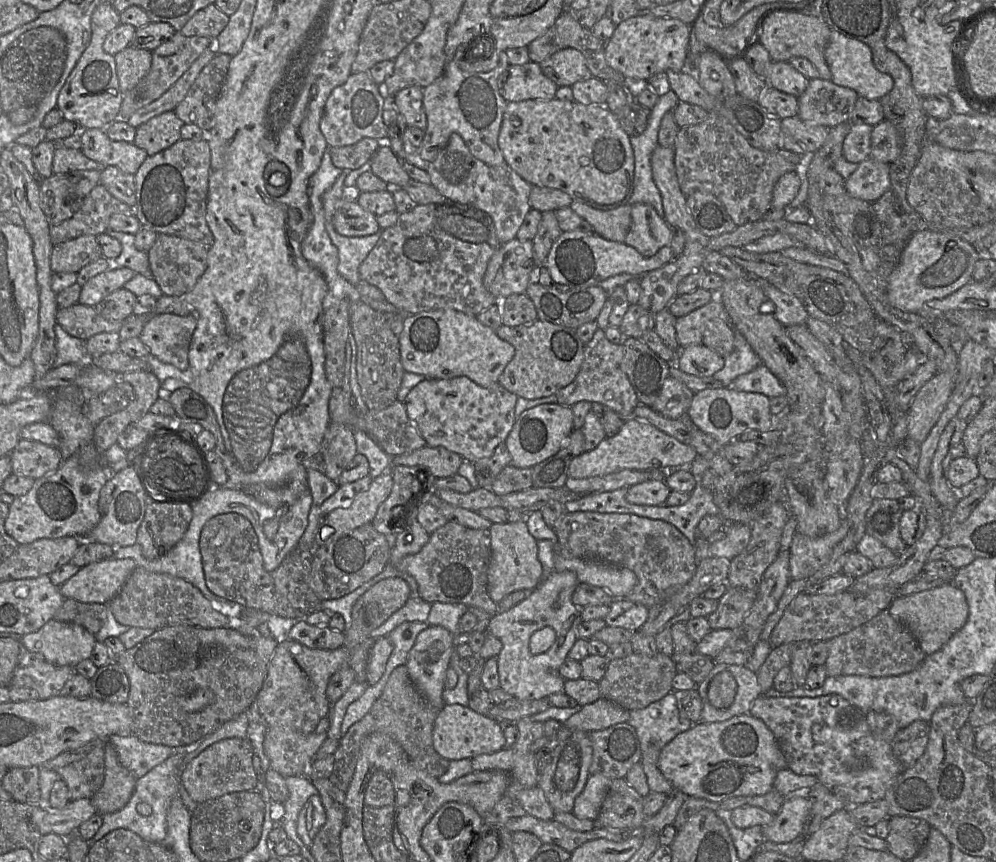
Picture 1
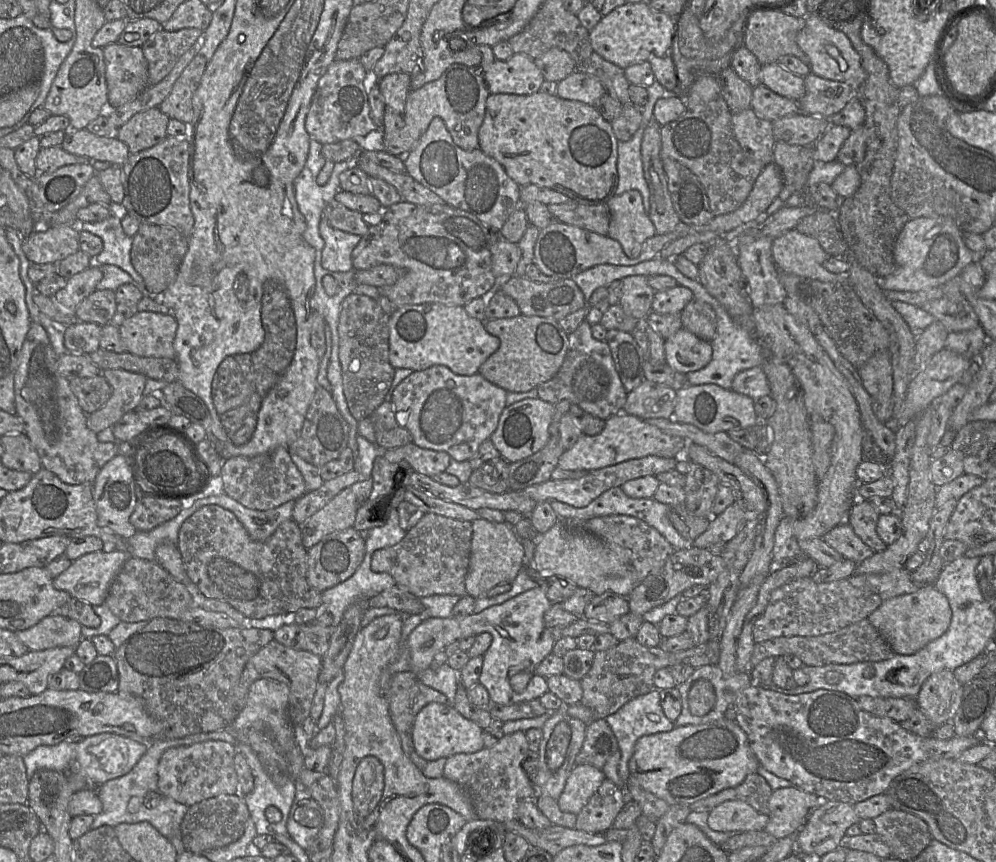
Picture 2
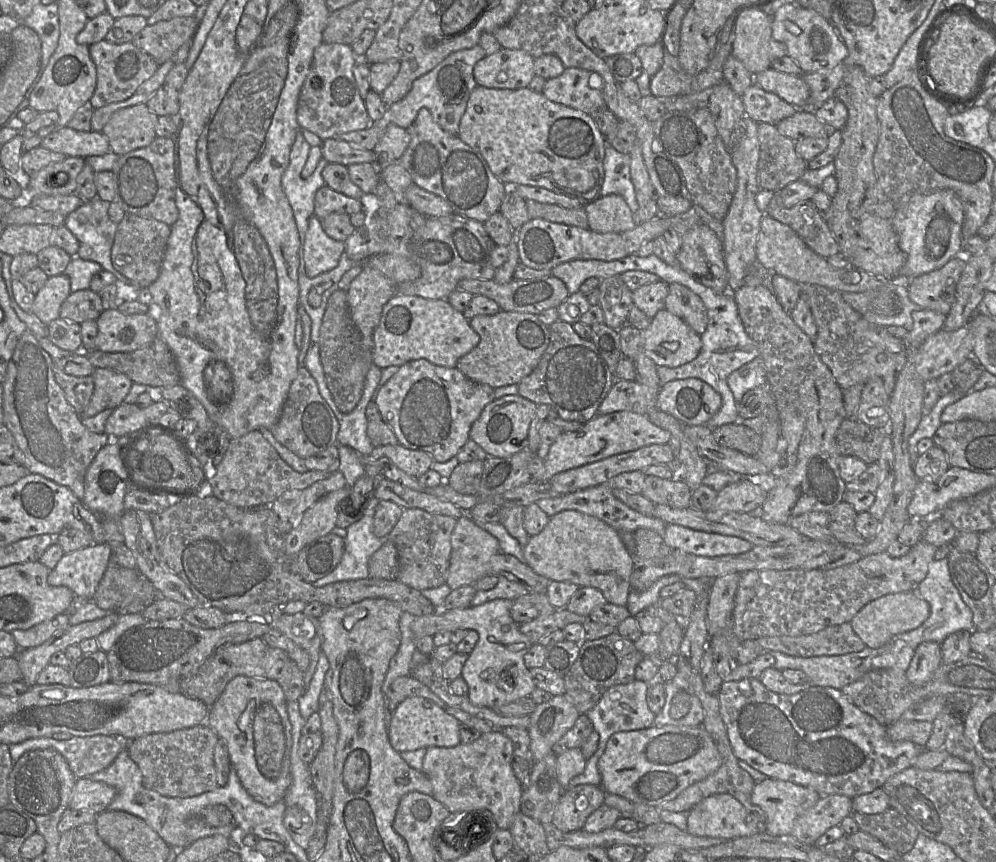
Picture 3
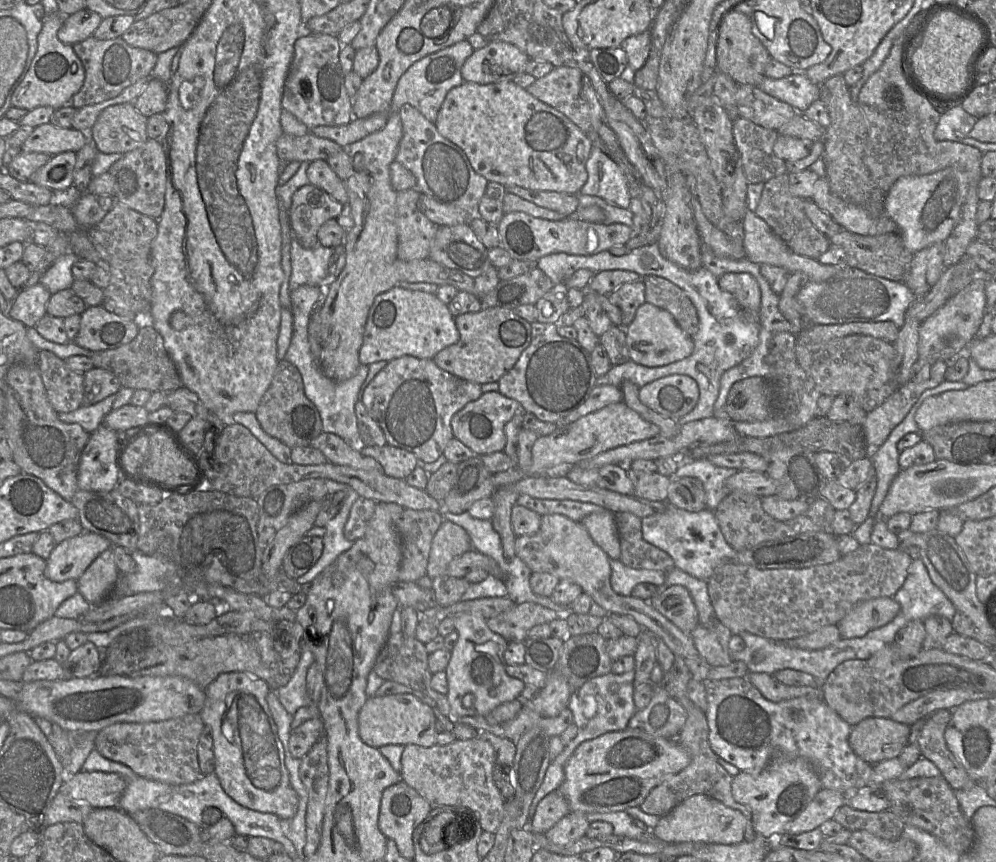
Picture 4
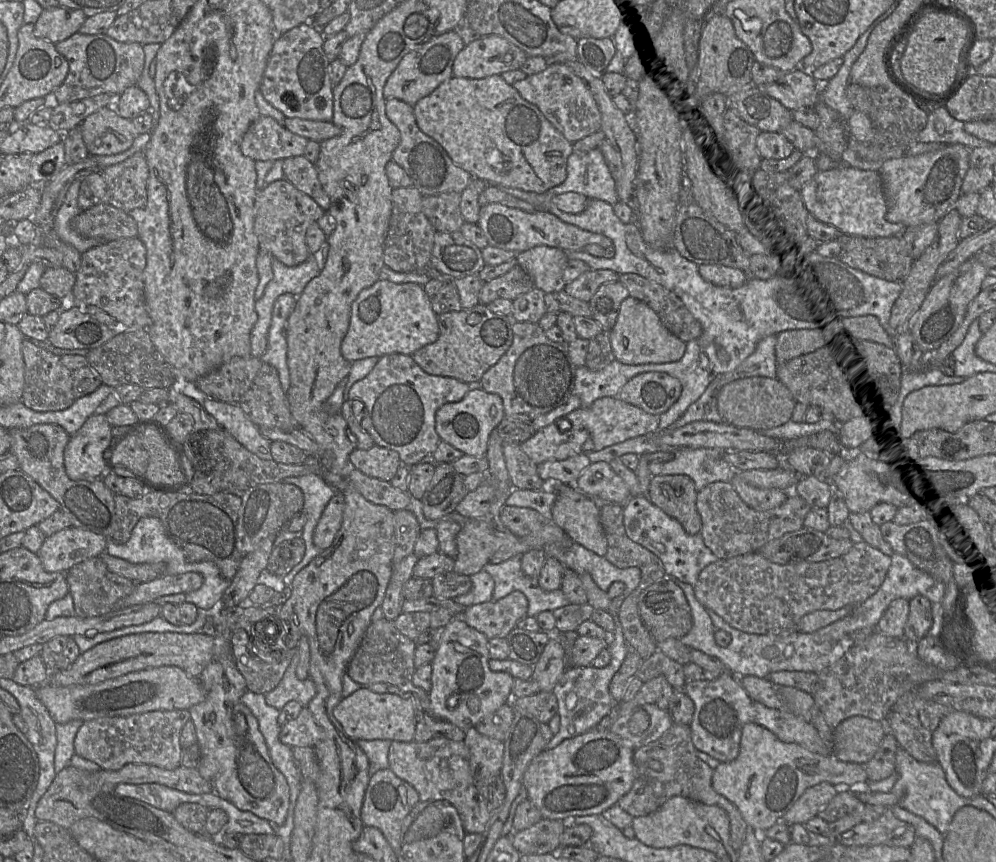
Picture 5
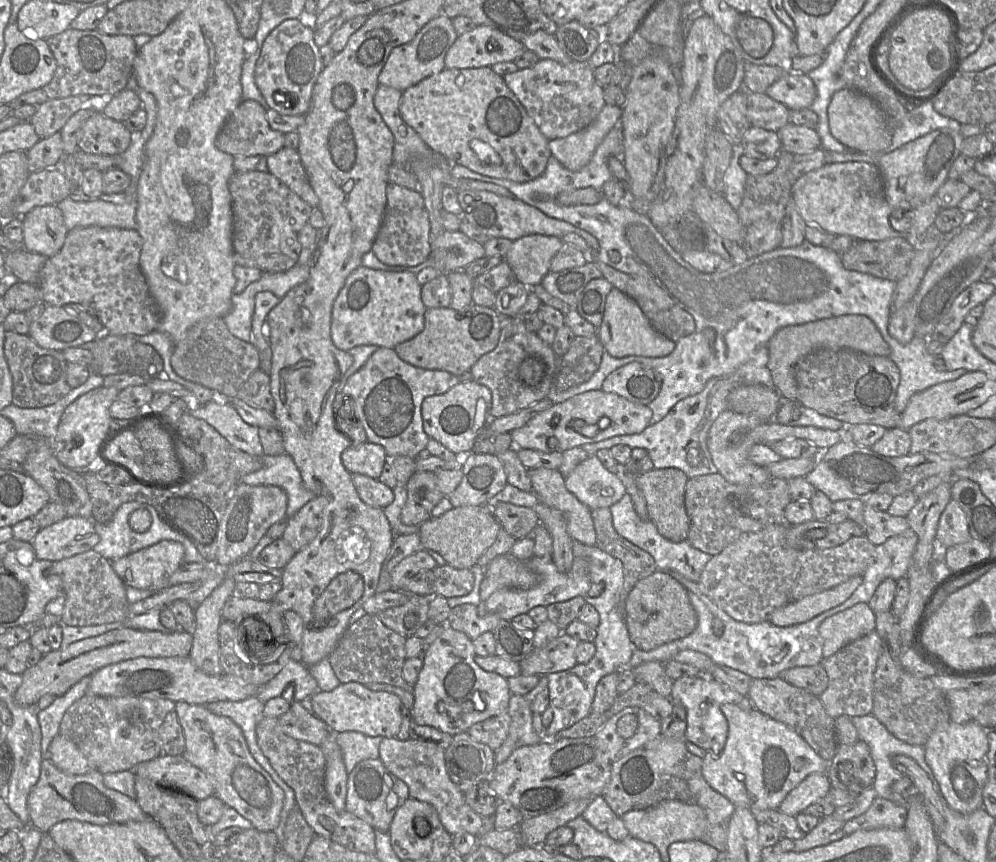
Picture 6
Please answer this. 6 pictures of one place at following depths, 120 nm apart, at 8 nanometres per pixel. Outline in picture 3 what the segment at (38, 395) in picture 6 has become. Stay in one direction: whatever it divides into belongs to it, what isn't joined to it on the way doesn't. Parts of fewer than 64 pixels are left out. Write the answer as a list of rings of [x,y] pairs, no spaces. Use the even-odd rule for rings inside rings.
[[[54,361],[54,373],[57,383],[63,389],[66,399],[69,404],[75,409],[78,414],[81,414],[88,406],[94,392],[94,380],[91,376],[73,376],[66,373],[64,370],[56,367]]]

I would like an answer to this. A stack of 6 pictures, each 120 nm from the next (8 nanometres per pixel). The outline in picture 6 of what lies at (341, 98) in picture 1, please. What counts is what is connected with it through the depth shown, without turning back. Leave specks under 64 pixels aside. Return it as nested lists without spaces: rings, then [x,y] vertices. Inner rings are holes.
[[[298,18],[287,19],[264,40],[255,65],[255,82],[271,109],[283,115],[305,115],[323,68],[319,47],[314,41],[314,29],[304,26]]]

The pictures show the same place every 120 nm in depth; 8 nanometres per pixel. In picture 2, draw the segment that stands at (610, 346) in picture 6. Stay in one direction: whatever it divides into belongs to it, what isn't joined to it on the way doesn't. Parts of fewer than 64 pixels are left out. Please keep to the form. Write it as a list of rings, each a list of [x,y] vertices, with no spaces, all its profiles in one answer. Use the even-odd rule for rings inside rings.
[[[685,328],[665,339],[665,363],[683,374],[706,367],[712,359],[712,353],[710,342]]]

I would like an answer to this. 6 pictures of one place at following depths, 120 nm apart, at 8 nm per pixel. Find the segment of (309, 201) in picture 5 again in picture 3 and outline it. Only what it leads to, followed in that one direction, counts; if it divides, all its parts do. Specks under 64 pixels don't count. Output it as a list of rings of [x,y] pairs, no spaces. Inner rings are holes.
[[[327,186],[316,192],[314,203],[314,215],[320,220],[332,213],[351,215],[363,210],[363,204],[359,199],[348,197]]]

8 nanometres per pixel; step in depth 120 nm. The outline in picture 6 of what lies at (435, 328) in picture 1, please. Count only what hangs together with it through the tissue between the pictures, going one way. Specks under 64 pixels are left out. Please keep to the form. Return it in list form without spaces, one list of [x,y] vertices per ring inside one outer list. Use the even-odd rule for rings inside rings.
[[[362,265],[347,277],[334,301],[331,339],[343,351],[361,345],[394,349],[424,329],[426,309],[415,274],[370,269]]]

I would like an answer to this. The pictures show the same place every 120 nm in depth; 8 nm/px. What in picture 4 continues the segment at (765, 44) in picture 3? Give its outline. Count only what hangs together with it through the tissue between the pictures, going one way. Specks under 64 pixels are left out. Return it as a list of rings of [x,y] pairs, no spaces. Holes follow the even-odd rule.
[[[739,11],[724,15],[718,29],[716,45],[716,71],[730,76],[738,85],[751,84],[759,87],[764,78],[766,63],[772,59],[766,47],[751,31],[750,18]]]

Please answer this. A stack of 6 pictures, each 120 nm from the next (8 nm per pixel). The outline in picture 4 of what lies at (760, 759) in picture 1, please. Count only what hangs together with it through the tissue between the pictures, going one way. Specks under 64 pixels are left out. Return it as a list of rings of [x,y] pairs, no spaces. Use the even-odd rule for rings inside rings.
[[[638,728],[611,731],[577,746],[564,766],[564,779],[558,792],[566,799],[570,812],[625,811],[630,807],[639,807],[654,787],[689,763],[689,754],[674,739],[655,736]]]

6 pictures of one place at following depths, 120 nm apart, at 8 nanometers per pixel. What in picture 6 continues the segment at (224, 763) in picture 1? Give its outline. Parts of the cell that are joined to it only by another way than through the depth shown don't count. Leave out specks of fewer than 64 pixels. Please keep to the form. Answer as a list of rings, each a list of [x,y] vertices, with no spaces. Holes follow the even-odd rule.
[[[86,693],[83,697],[72,704],[63,715],[60,723],[60,733],[74,742],[80,751],[85,755],[89,764],[93,769],[98,770],[102,774],[131,770],[137,764],[153,760],[162,755],[159,730],[164,721],[164,718],[169,712],[175,711],[175,702],[168,699],[137,699],[132,697],[101,697]]]

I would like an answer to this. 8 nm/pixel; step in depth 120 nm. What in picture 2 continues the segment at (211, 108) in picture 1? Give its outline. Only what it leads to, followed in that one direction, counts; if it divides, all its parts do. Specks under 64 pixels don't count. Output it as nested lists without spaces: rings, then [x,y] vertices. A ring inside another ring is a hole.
[[[196,55],[175,82],[169,96],[159,105],[158,109],[170,119],[192,125],[194,120],[192,98],[208,61],[203,55]]]

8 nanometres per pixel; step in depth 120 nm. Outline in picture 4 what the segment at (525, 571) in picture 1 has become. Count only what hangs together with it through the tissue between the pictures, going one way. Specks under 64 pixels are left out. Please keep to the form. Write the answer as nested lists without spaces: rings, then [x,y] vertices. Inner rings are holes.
[[[444,521],[432,540],[427,577],[430,579],[446,577],[445,572],[449,563],[473,549],[471,538],[464,528],[453,522]]]

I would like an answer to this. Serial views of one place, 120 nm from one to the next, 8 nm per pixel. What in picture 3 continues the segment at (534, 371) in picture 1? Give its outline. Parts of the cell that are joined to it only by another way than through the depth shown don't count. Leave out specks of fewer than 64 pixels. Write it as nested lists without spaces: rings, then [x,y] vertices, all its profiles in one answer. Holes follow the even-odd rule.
[[[501,310],[494,315],[474,316],[469,319],[469,323],[479,335],[480,341],[473,350],[458,360],[456,369],[472,381],[489,385],[493,389],[519,384],[537,366],[550,341],[549,326],[534,314]]]

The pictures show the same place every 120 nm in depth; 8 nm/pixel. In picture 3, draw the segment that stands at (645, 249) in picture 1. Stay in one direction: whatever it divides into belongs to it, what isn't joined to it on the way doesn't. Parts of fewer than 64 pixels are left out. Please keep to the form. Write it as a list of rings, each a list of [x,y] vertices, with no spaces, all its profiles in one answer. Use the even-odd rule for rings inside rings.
[[[620,195],[600,196],[581,206],[586,211],[589,229],[595,232],[625,232],[638,224],[634,212]]]

